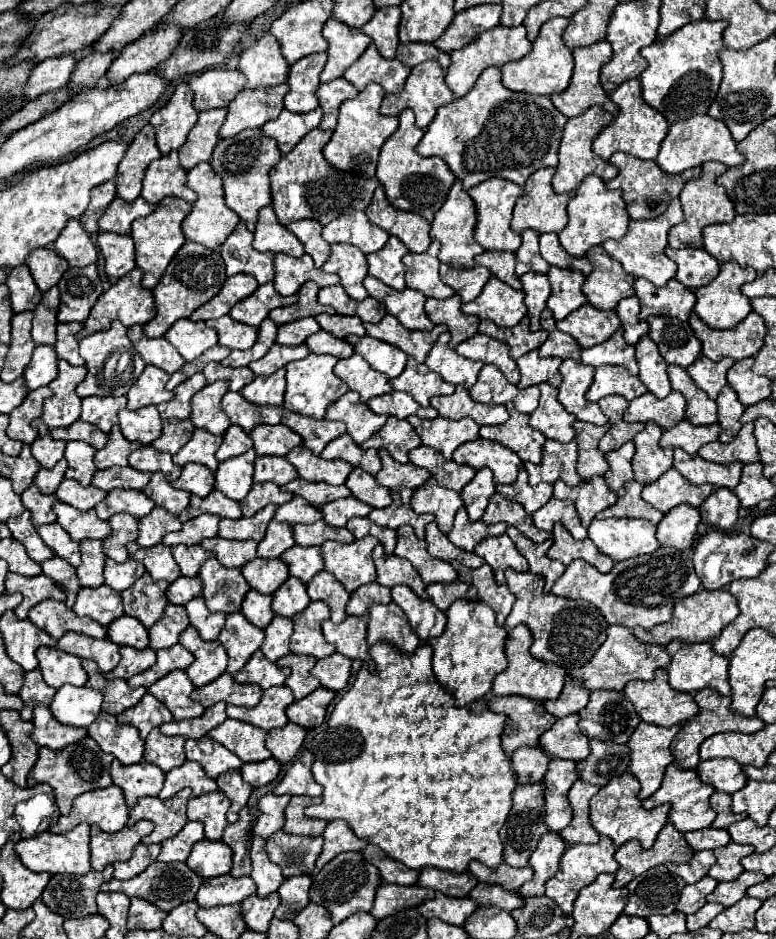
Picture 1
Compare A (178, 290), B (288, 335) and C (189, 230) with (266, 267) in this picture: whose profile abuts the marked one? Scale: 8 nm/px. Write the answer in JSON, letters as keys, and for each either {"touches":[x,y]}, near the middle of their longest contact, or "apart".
{"A":{"touches":[223,262]},"B":"apart","C":{"touches":[229,235]}}

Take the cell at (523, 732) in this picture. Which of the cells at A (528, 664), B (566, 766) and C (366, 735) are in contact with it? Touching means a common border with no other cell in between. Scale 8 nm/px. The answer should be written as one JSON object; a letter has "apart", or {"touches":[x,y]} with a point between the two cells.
{"A":{"touches":[521,696]},"B":"apart","C":{"touches":[504,726]}}

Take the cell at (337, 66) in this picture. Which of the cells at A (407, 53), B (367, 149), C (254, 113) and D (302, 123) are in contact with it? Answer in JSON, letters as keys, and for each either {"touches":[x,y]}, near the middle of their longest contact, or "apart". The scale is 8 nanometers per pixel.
{"A":"apart","B":"apart","C":"apart","D":"apart"}

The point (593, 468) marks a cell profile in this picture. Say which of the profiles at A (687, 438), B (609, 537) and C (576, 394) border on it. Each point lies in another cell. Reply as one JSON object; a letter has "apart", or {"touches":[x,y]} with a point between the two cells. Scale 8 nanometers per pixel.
{"A":"apart","B":"apart","C":{"touches":[591,422]}}

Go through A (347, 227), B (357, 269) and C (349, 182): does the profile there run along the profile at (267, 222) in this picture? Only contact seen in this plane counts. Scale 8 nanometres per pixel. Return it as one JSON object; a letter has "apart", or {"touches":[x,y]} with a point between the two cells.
{"A":"apart","B":"apart","C":{"touches":[277,216]}}

